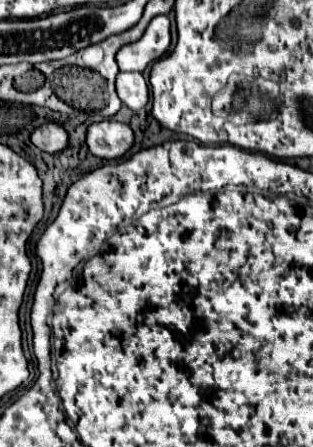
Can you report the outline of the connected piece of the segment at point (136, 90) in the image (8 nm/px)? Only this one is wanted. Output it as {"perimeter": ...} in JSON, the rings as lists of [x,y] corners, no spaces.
{"perimeter":[[[118,73],[116,91],[120,101],[134,113],[148,103],[148,85],[142,73]]]}

